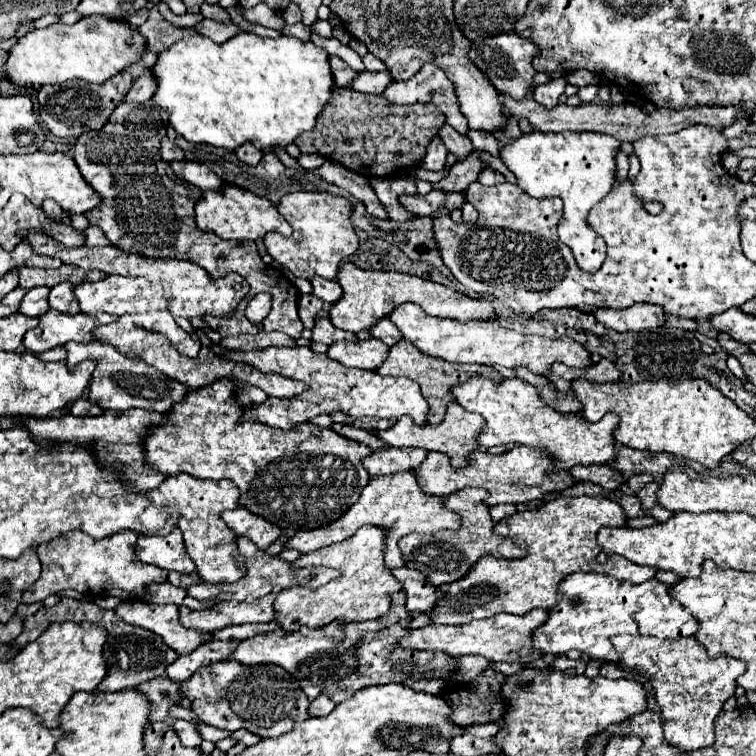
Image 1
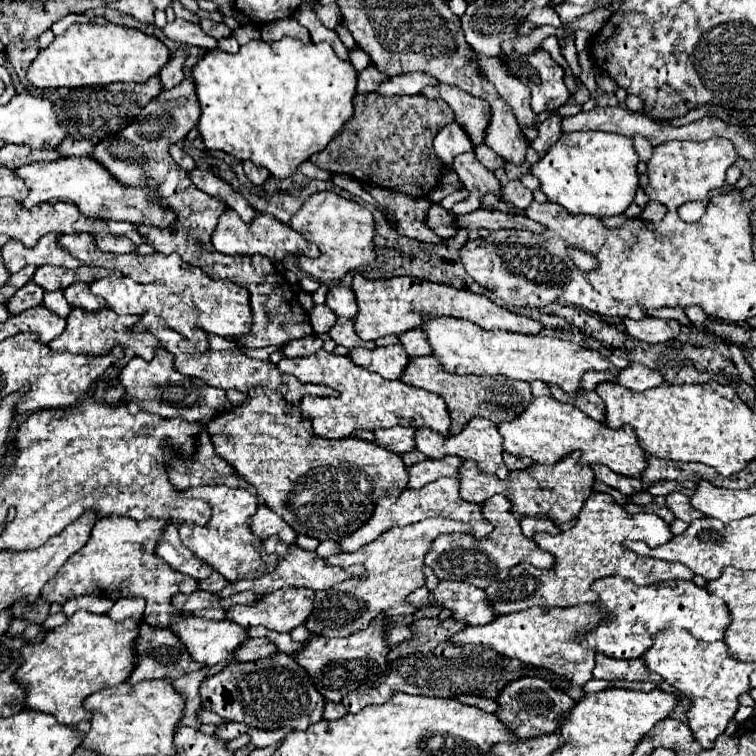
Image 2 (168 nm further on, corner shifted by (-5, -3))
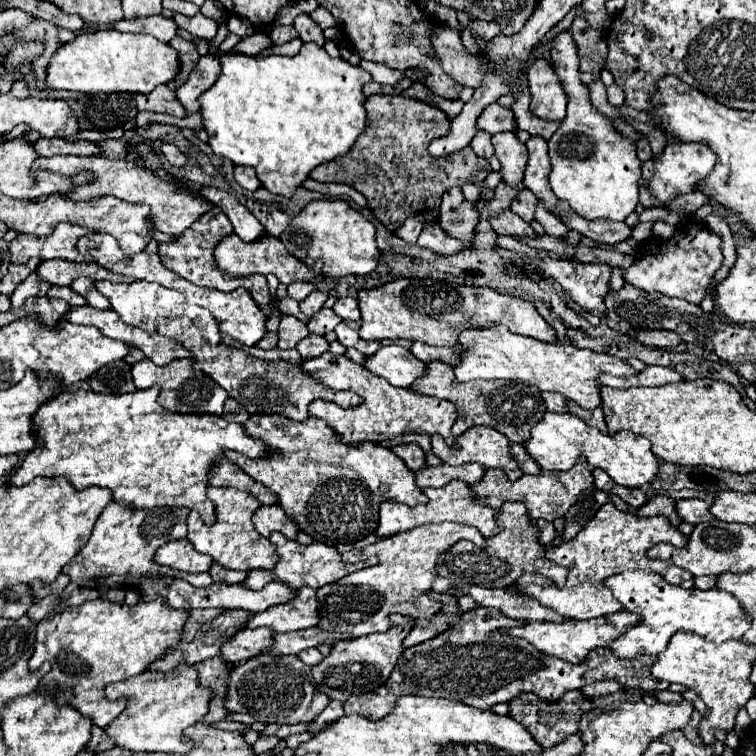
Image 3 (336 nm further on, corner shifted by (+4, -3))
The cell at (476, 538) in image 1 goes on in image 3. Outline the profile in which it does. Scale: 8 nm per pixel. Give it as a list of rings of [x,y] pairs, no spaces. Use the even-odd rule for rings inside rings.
[[[506,502],[498,514],[498,524],[502,524],[502,532],[496,534],[494,538],[486,540],[486,548],[478,548],[472,542],[460,540],[458,544],[452,546],[446,554],[440,556],[438,564],[438,574],[444,578],[454,580],[458,586],[470,586],[470,584],[480,584],[488,588],[506,588],[512,586],[522,574],[526,572],[544,572],[544,578],[548,578],[554,586],[564,586],[568,570],[562,566],[550,562],[546,558],[544,546],[538,542],[540,530],[536,522],[528,518],[528,508],[522,502]]]

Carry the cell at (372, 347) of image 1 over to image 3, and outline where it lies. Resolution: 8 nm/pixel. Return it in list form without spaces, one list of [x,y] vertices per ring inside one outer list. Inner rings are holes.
[[[382,346],[374,356],[366,360],[366,368],[376,376],[382,376],[392,386],[410,388],[420,374],[424,374],[424,362],[416,360],[414,354],[402,346]]]

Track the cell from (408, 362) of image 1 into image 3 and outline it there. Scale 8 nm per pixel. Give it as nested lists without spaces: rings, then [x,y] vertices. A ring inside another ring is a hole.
[[[430,362],[424,378],[412,384],[412,390],[450,400],[458,410],[458,422],[454,424],[454,434],[464,434],[472,426],[490,426],[502,432],[510,442],[522,444],[528,440],[528,434],[540,418],[546,414],[546,404],[540,396],[540,390],[526,382],[508,382],[508,380],[492,380],[492,382],[456,382],[452,374],[452,366],[446,362]]]

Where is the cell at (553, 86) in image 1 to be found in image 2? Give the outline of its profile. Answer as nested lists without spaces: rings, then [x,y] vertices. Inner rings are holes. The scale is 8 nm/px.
[[[551,112],[549,118],[539,124],[539,128],[537,128],[539,136],[533,140],[533,148],[535,148],[535,152],[539,156],[547,152],[547,146],[551,146],[551,144],[555,144],[559,140],[559,136],[561,136],[561,120],[563,120],[563,116]]]

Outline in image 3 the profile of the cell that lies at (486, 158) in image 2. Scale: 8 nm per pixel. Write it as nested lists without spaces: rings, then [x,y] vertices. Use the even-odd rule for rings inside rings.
[[[478,130],[476,136],[474,136],[472,142],[470,142],[472,150],[474,150],[478,156],[484,156],[486,160],[490,160],[490,158],[494,156],[494,148],[492,148],[490,138],[492,138],[492,134],[488,134],[488,132],[484,132],[484,130]]]

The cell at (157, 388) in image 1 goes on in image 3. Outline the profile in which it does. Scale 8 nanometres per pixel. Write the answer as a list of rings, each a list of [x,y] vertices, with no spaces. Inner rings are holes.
[[[142,360],[138,364],[132,366],[132,378],[136,388],[150,388],[152,384],[160,384],[162,392],[160,392],[160,404],[166,410],[174,410],[180,414],[222,414],[222,406],[224,400],[228,398],[228,392],[220,386],[216,386],[216,382],[212,382],[212,378],[208,378],[202,370],[196,370],[192,366],[192,360],[174,360],[166,366],[156,366],[150,360]]]

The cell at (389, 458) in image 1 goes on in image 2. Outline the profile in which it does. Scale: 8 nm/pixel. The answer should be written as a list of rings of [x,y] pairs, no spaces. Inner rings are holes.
[[[445,456],[435,460],[423,460],[407,468],[409,474],[409,488],[421,488],[427,482],[433,482],[441,476],[457,476],[457,468],[463,460],[457,456]]]

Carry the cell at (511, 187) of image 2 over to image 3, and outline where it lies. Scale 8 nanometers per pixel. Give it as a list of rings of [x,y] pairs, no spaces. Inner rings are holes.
[[[524,188],[524,190],[518,190],[518,196],[514,198],[510,210],[512,210],[514,214],[518,214],[524,222],[532,224],[534,212],[536,212],[536,204],[538,204],[538,198],[536,198],[528,188]]]

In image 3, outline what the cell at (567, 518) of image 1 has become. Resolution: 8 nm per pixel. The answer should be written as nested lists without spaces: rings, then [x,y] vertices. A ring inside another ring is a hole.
[[[608,502],[596,512],[596,516],[586,524],[584,530],[580,530],[580,534],[574,540],[562,542],[560,546],[548,550],[548,552],[554,552],[556,564],[566,566],[570,570],[568,582],[562,590],[552,586],[546,578],[538,576],[538,574],[520,576],[520,580],[512,588],[524,596],[538,600],[542,606],[552,608],[558,614],[562,614],[566,618],[576,618],[576,620],[600,618],[604,614],[614,614],[614,612],[624,610],[624,606],[620,606],[620,602],[616,602],[616,598],[612,598],[612,594],[608,594],[608,586],[604,586],[606,578],[620,574],[624,570],[658,572],[664,580],[668,580],[676,586],[694,588],[694,578],[688,570],[674,566],[670,560],[648,558],[648,550],[658,542],[670,542],[670,544],[682,548],[688,544],[688,538],[680,530],[676,530],[670,524],[670,520],[666,520],[664,516],[642,518],[632,512],[620,512],[614,508],[612,502]]]

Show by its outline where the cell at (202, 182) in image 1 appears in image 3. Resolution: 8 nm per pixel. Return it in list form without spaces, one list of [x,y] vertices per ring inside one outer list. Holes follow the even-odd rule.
[[[204,186],[200,190],[200,194],[212,202],[214,206],[218,206],[232,222],[234,226],[234,234],[244,240],[244,242],[256,242],[258,238],[264,238],[268,232],[266,228],[254,218],[254,214],[250,214],[250,210],[246,206],[242,206],[234,196],[230,196],[224,190],[218,188],[208,188]]]

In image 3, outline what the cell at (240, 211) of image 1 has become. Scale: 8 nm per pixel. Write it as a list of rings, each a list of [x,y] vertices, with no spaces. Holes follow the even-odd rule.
[[[236,234],[232,236],[226,236],[218,246],[216,246],[216,264],[220,270],[224,270],[228,276],[250,276],[250,274],[274,274],[282,284],[292,284],[296,280],[302,280],[302,282],[316,282],[320,278],[324,278],[320,274],[318,268],[310,268],[300,262],[298,258],[290,256],[288,250],[284,250],[284,244],[278,240],[278,238],[272,238],[272,236],[266,236],[266,238],[260,238],[258,242],[252,242],[252,244],[246,244],[242,242],[240,238],[236,238]]]

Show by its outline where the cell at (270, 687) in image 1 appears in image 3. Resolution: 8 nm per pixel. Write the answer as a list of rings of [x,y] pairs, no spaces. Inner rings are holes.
[[[262,654],[244,664],[236,664],[230,672],[230,688],[226,708],[230,712],[250,714],[264,724],[300,724],[312,722],[328,704],[328,696],[316,690],[312,668],[298,656]]]

